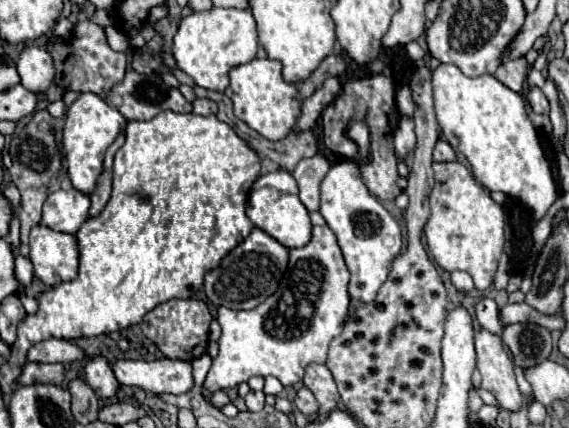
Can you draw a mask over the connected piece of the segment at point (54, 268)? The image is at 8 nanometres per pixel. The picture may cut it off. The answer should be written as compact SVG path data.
M36 225L30 231L30 261L44 285L72 281L78 275L78 245L70 233Z

